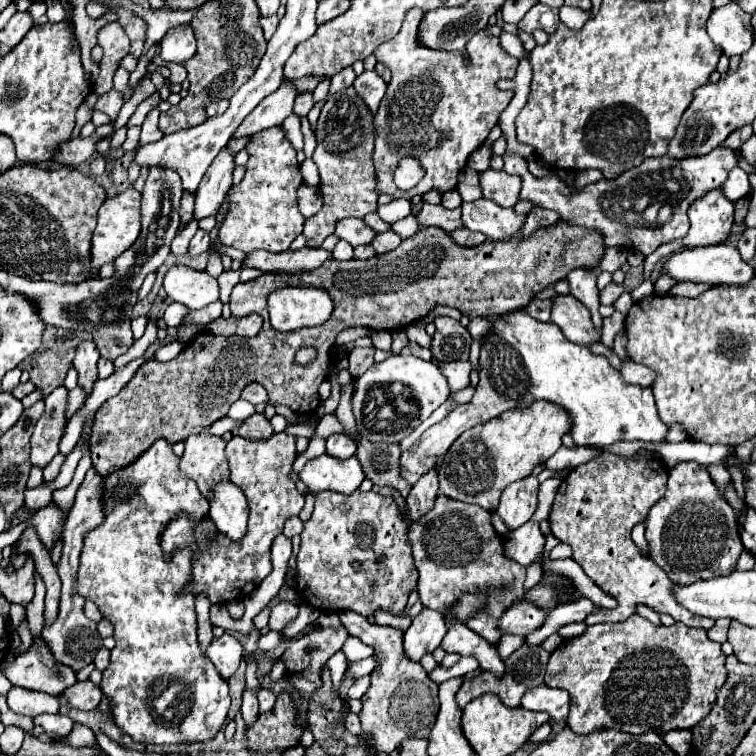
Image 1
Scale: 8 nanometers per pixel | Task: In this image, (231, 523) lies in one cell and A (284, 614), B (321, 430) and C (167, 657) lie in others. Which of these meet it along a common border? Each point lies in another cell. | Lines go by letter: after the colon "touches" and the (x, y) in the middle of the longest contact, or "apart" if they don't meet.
A: apart
B: apart
C: touches (209, 507)

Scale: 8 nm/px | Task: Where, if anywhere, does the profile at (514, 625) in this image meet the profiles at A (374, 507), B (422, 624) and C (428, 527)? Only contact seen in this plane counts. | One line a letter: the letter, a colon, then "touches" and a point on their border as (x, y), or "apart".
A: apart
B: apart
C: touches (500, 617)

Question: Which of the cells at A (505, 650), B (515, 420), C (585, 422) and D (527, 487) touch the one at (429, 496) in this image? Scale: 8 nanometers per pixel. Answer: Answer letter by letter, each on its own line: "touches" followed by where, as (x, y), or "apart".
A: apart
B: touches (438, 479)
C: touches (423, 474)
D: apart

